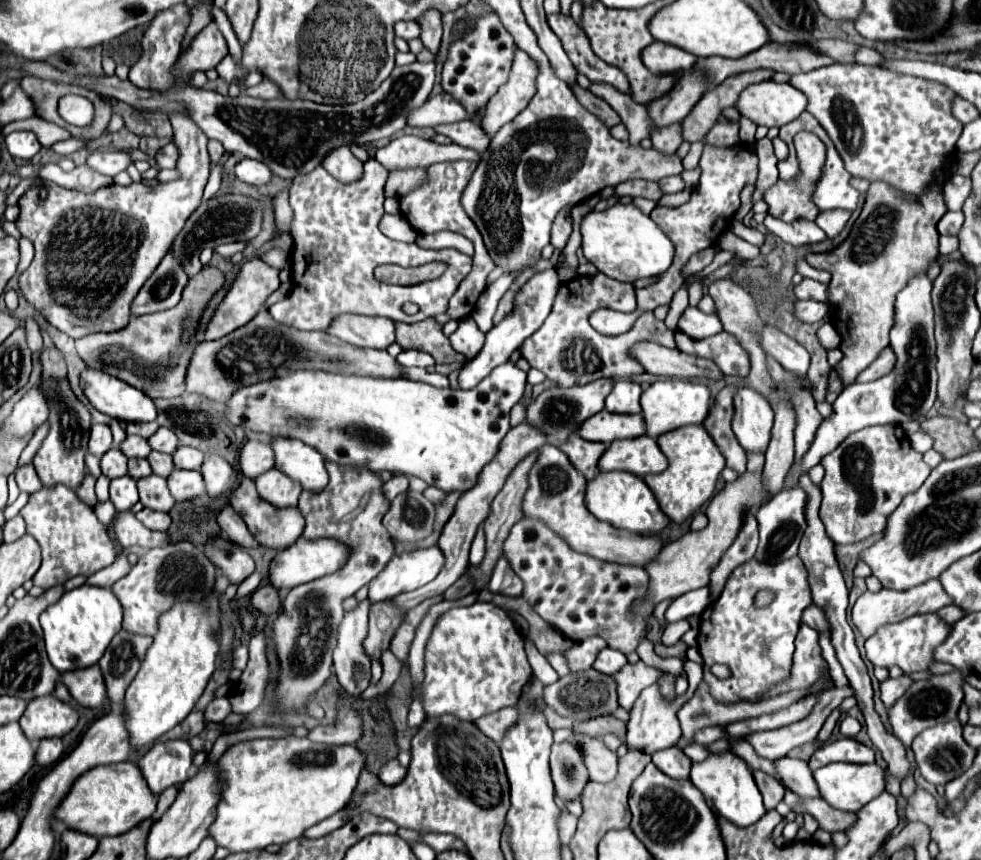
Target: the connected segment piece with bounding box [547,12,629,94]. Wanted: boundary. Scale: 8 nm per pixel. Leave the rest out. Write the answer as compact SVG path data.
M549 14L547 22L551 26L551 30L559 36L567 56L571 58L573 66L577 68L577 72L585 74L591 82L609 82L613 84L617 90L621 92L629 92L629 82L623 70L619 70L617 66L611 66L603 60L599 60L591 46L587 36L581 32L581 28L577 26L577 22L569 16L569 14Z

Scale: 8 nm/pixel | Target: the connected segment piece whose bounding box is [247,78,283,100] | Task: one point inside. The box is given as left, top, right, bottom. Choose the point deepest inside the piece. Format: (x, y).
(267, 89)

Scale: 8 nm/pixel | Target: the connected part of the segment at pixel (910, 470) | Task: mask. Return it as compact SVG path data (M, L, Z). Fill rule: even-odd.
M899 424L869 426L849 434L821 464L825 466L825 478L821 482L823 502L819 516L835 544L859 542L881 534L889 514L909 492L915 492L931 472L931 468L923 464L921 454L911 448Z

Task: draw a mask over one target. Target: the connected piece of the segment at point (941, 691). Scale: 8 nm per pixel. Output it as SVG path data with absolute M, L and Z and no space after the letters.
M959 670L913 682L907 688L907 692L889 708L889 722L893 728L893 736L899 738L905 748L911 748L913 738L921 734L925 728L955 720L963 702L963 682L965 676Z

